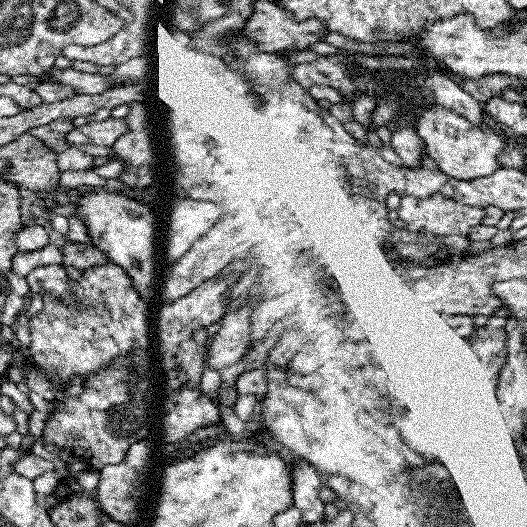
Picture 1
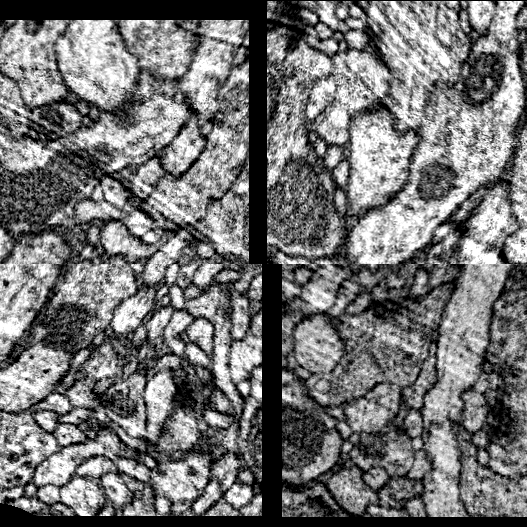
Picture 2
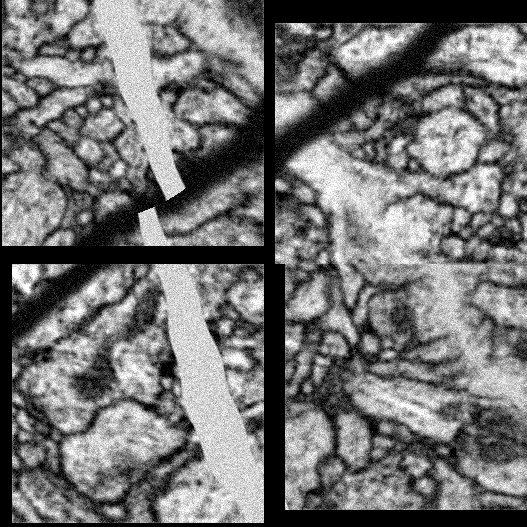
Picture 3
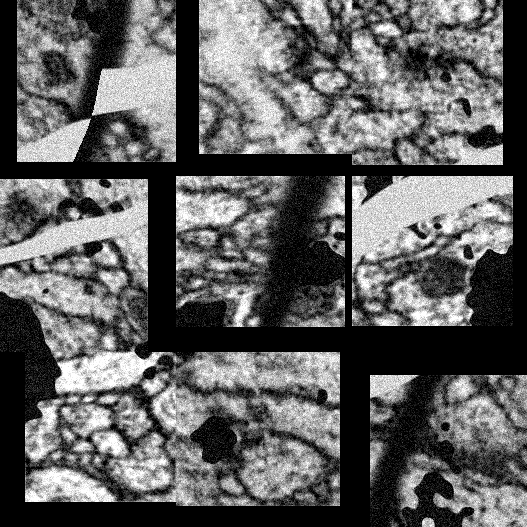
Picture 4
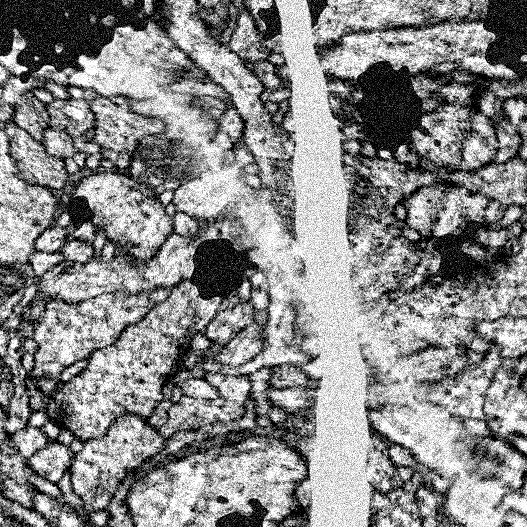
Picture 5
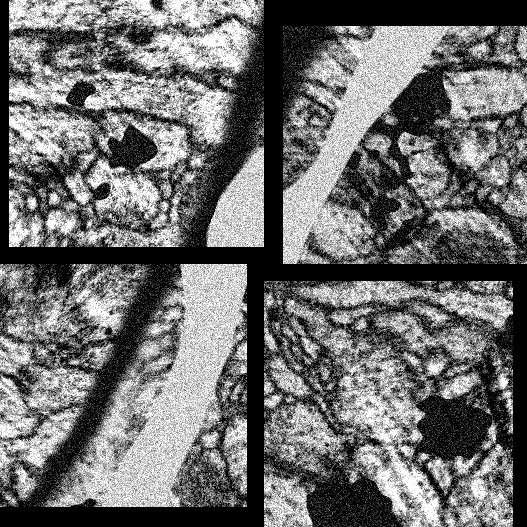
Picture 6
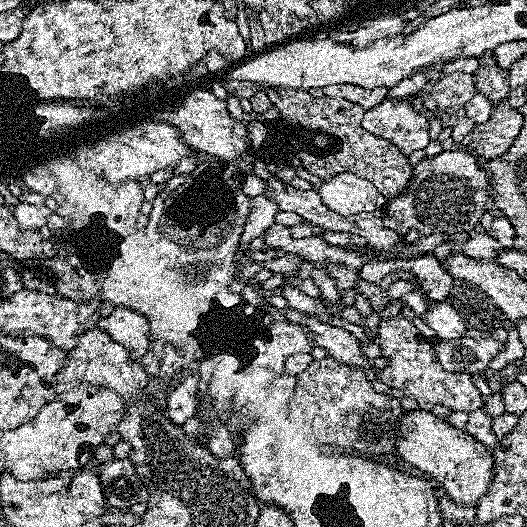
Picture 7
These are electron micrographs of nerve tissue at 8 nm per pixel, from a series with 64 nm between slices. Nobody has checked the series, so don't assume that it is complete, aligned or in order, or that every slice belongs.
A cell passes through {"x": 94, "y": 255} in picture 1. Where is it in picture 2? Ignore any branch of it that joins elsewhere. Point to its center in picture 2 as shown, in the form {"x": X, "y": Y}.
{"x": 226, "y": 467}

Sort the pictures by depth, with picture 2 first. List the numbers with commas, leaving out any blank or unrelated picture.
2, 7, 6, 4, 5, 3, 1

